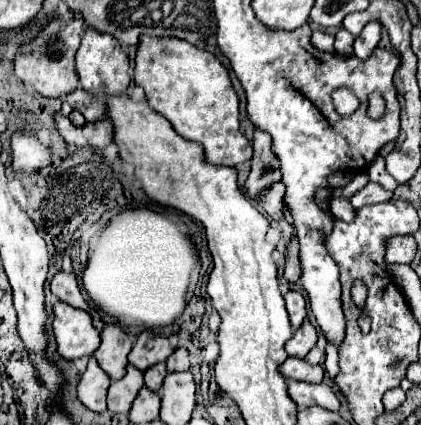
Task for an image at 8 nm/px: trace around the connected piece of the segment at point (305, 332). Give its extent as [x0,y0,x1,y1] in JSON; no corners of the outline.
[285,319,317,357]

